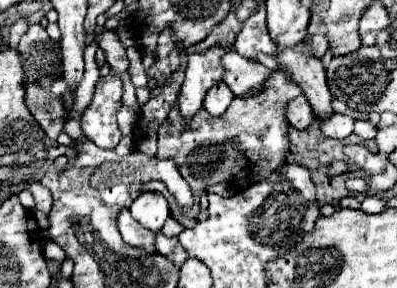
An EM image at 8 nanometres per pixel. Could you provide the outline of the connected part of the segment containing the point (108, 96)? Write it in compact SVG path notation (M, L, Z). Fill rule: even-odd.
M109 74L105 80L97 82L91 106L81 116L83 134L99 148L113 150L121 140L121 130L115 118L115 112L121 106L121 92L121 80Z

